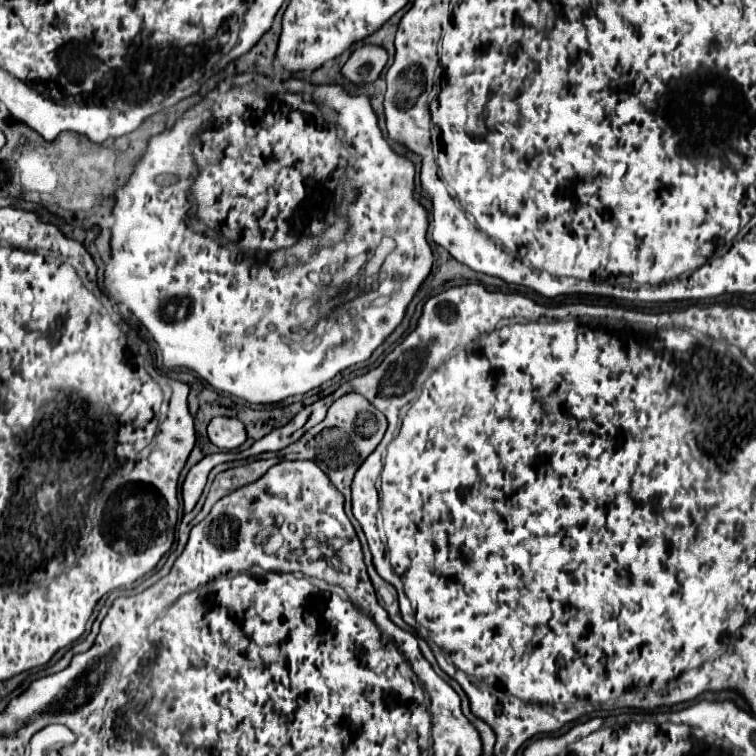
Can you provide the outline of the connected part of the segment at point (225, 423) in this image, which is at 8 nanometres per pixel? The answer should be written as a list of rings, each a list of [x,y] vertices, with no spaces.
[[[213,418],[207,426],[209,440],[221,450],[235,450],[245,442],[245,426],[237,418]]]

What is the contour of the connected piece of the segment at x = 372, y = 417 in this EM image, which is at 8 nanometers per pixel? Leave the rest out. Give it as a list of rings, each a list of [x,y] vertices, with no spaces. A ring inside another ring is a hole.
[[[345,394],[329,406],[327,416],[321,424],[307,430],[293,444],[293,454],[297,454],[297,460],[303,458],[321,466],[331,478],[333,486],[345,498],[349,498],[349,486],[355,470],[363,464],[365,456],[369,456],[373,448],[377,448],[385,430],[387,430],[387,420],[375,406],[371,406],[361,394]]]

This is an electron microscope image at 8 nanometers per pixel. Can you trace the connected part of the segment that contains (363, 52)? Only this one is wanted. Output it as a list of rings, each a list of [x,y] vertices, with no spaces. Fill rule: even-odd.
[[[375,44],[359,46],[343,66],[343,74],[351,82],[375,82],[387,64],[387,50]]]

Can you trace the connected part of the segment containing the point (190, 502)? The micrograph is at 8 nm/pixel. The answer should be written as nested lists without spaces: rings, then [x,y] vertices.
[[[217,452],[217,454],[205,456],[201,462],[197,462],[189,470],[189,474],[187,474],[187,478],[185,478],[183,486],[181,486],[183,512],[191,512],[193,506],[197,504],[197,500],[199,500],[203,488],[205,488],[205,482],[207,482],[207,476],[209,476],[211,468],[215,468],[221,462],[231,462],[231,460],[237,460],[237,458],[239,458],[237,452]]]

